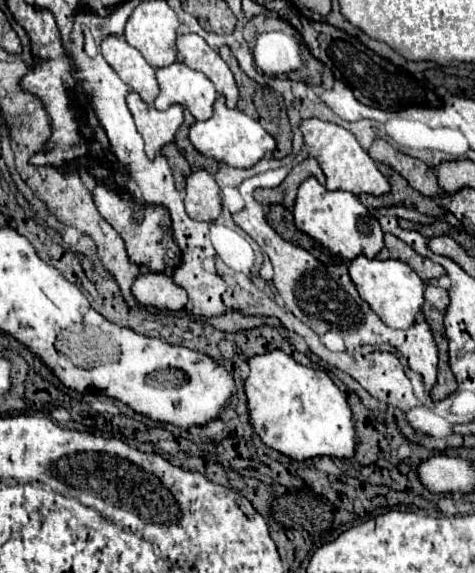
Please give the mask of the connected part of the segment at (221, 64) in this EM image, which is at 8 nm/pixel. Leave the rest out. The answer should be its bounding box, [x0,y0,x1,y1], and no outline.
[177,34,239,108]

